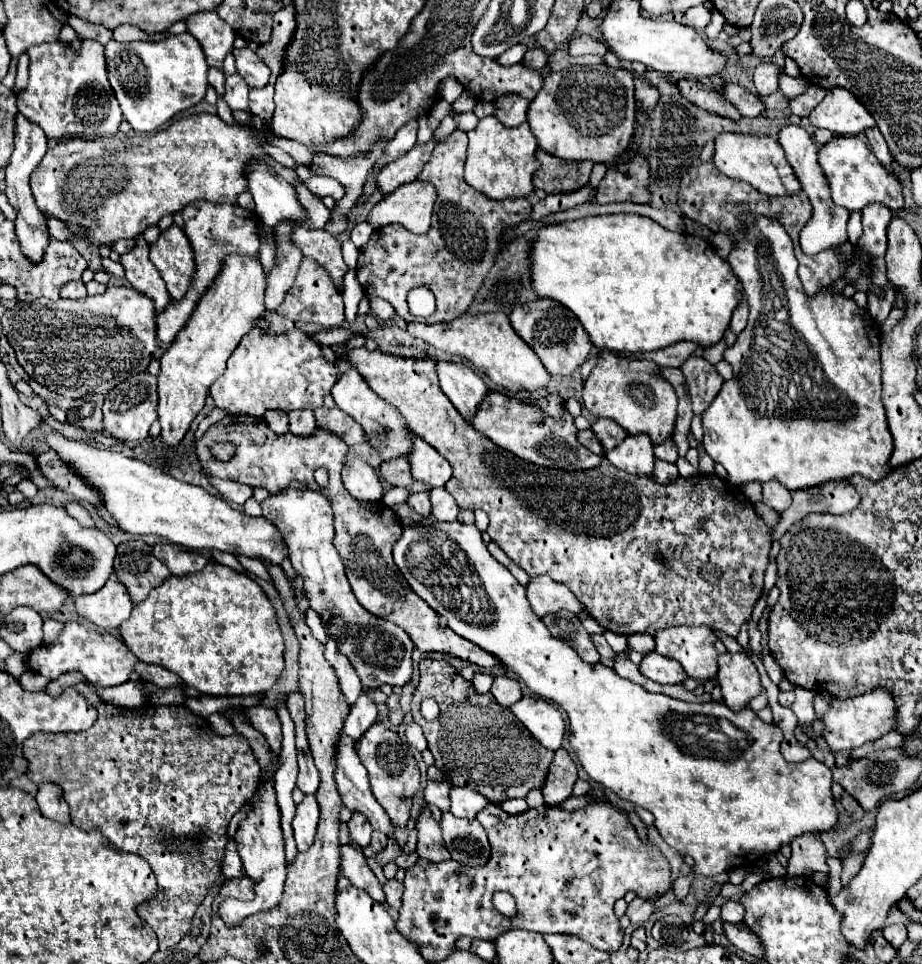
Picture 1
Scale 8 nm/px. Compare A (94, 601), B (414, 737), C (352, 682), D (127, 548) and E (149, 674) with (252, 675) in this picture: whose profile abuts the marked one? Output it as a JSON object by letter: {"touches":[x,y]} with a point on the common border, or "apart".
{"A":{"touches":[127,618]},"B":"apart","C":"apart","D":{"touches":[153,588]},"E":{"touches":[164,668]}}

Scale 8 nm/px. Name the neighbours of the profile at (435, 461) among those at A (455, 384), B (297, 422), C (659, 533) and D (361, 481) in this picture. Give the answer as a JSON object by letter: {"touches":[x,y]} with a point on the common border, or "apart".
{"A":"apart","B":"apart","C":{"touches":[440,454]},"D":"apart"}

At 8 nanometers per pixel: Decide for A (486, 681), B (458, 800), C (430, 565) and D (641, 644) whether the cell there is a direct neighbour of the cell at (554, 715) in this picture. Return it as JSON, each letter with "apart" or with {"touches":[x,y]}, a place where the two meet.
{"A":"apart","B":"apart","C":{"touches":[548,700]},"D":"apart"}

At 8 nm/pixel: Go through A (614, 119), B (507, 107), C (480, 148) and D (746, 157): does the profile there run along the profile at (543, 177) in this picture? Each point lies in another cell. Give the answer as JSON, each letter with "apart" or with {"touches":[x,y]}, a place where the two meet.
{"A":{"touches":[563,158]},"B":"apart","C":{"touches":[537,170]},"D":"apart"}

